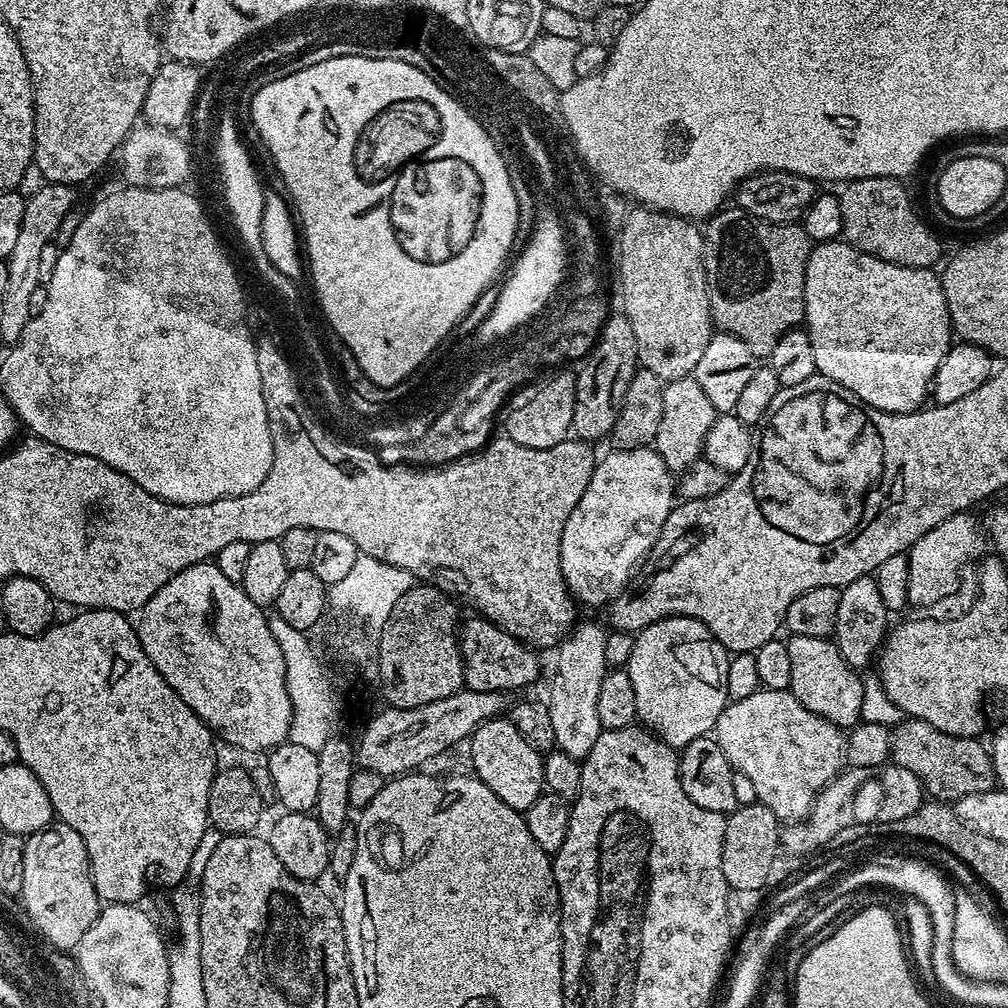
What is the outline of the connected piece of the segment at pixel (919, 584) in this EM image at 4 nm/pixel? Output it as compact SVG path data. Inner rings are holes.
M968 512L946 518L934 530L922 534L922 538L918 538L918 542L914 542L906 553L909 568L907 603L928 608L954 595L960 584L960 571L972 559L975 561L985 551L983 548L986 548L986 540L978 527L977 517Z

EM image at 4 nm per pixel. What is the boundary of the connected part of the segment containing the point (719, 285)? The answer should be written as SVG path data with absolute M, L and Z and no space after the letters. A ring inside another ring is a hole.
M725 207L714 216L707 217L703 225L704 269L708 283L708 301L713 325L723 335L733 336L746 344L753 357L772 355L778 338L782 338L804 324L804 275L806 262L814 244L809 240L803 223L771 224L749 216L741 208Z

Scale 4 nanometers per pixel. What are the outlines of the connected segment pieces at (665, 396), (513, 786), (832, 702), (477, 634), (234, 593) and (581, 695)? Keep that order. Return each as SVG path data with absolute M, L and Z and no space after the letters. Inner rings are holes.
M695 375L665 383L662 394L662 422L658 426L654 447L662 462L666 462L669 472L683 474L701 459L704 439L714 426L717 417L714 402L706 398L702 386L698 386Z
M508 718L488 720L478 725L470 737L472 744L472 768L477 780L482 781L506 806L518 813L525 813L545 791L544 756L521 734L518 726Z
M787 637L790 650L791 692L806 710L826 718L841 730L851 730L861 722L864 680L857 669L851 668L828 638Z
M483 618L463 621L458 632L460 657L464 660L464 682L470 691L504 692L508 688L524 688L540 676L540 660L529 645L515 640L497 624Z
M215 562L191 564L186 570L174 574L174 578L170 578L170 582L166 582L162 586L162 590L158 590L158 594L154 594L154 598L150 598L150 602L146 602L140 609L135 626L138 638L142 642L142 650L146 650L146 654L150 658L150 662L154 662L158 674L162 674L162 678L166 678L166 682L174 690L174 694L178 694L178 698L182 698L182 702L186 702L186 706L190 706L190 710L194 710L194 714L198 714L200 721L212 729L221 741L224 739L226 743L233 744L236 748L245 748L248 752L262 751L261 753L275 748L278 744L285 743L292 725L292 699L286 686L286 662L282 660L282 646L278 646L274 634L270 634L265 609L259 604L250 602L244 589L239 584L230 582L230 578L226 578L226 574L222 574L222 570L218 570Z
M592 624L579 628L558 645L556 673L552 676L552 689L546 696L546 703L551 725L554 726L555 747L570 754L570 758L583 762L590 750L594 750L594 742L598 742L602 731L598 718L598 694L606 675L607 660L604 653L605 630Z

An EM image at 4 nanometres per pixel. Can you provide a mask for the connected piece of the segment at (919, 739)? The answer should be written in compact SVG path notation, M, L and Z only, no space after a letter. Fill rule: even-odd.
M904 718L891 729L891 763L910 770L920 779L923 791L936 802L955 802L975 791L990 791L997 783L987 747L970 736L946 734L930 722Z

